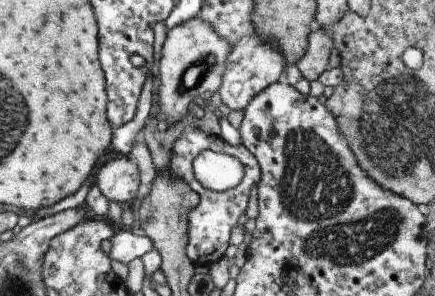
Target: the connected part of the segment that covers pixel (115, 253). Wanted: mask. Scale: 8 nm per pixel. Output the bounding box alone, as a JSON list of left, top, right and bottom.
[109,228,152,264]

